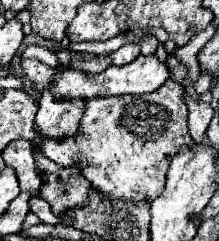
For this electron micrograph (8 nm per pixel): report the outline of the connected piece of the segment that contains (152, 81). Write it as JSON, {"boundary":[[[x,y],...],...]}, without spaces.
{"boundary":[[[149,54],[149,56],[139,56],[135,58],[133,62],[125,64],[125,66],[109,66],[105,72],[101,74],[95,74],[95,76],[89,76],[89,74],[83,74],[79,70],[61,70],[61,68],[49,68],[47,64],[39,62],[39,60],[23,60],[21,62],[23,66],[23,72],[29,80],[33,80],[35,84],[35,90],[43,92],[45,88],[49,88],[51,80],[55,80],[55,84],[51,86],[53,94],[55,96],[61,96],[61,98],[83,98],[83,100],[89,100],[89,98],[95,98],[95,96],[123,96],[123,94],[147,94],[147,92],[153,92],[157,88],[161,88],[169,78],[171,78],[171,72],[167,68],[165,62],[159,62],[159,58],[155,54]]]}

